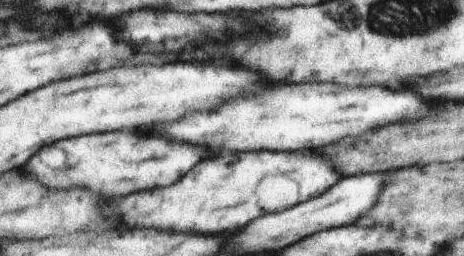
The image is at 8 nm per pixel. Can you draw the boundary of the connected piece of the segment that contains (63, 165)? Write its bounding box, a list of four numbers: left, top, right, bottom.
[23,131,205,197]

